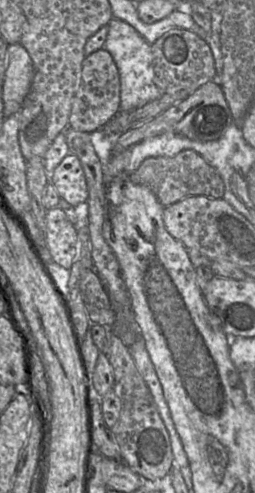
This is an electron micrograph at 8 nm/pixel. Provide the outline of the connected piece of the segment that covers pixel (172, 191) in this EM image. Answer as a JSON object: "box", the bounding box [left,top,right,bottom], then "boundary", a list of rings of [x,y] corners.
{"box":[129,150,225,207],"boundary":[[[184,150],[172,157],[146,158],[129,174],[129,178],[134,183],[148,187],[164,207],[193,196],[222,199],[225,190],[216,169],[193,150]]]}

